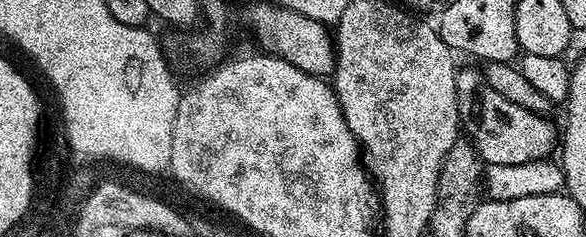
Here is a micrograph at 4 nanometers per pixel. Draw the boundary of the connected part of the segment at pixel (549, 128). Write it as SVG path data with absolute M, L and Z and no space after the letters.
M459 70L455 77L456 89L458 90L458 117L461 130L465 138L474 147L476 153L482 159L483 164L491 163L527 163L528 161L540 161L550 159L555 154L560 143L560 135L549 122L547 116L537 115L528 109L520 109L520 105L512 105L512 101L500 97L496 89L488 85L485 74L481 70Z

